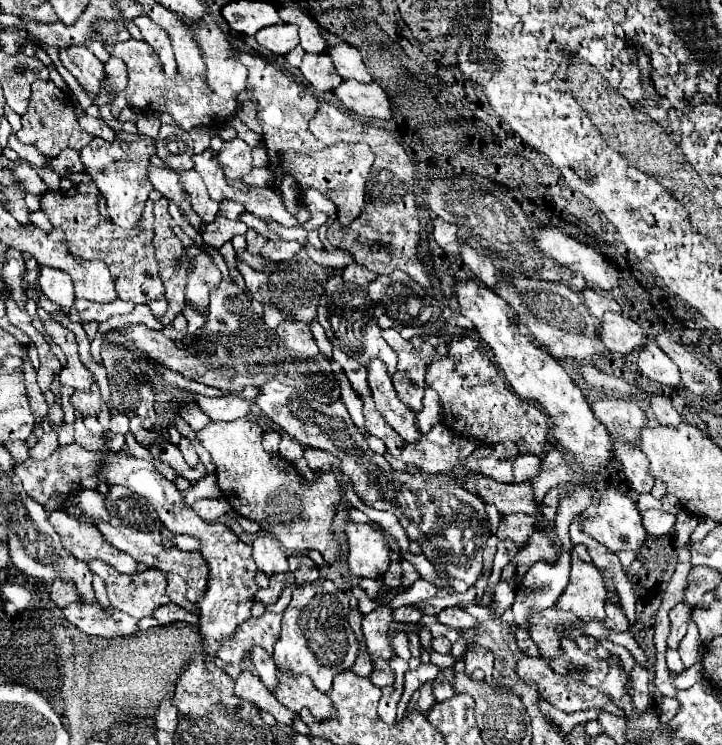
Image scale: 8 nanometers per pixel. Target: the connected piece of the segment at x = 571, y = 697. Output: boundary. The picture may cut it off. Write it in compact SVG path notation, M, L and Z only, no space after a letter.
M521 657L521 661L517 663L515 667L515 673L519 675L521 681L527 681L527 683L533 683L537 689L539 689L539 695L549 701L553 707L565 711L565 713L575 713L575 711L583 711L583 709L603 709L603 711L609 711L617 717L623 717L624 712L611 701L611 697L607 697L605 693L601 693L599 689L589 689L589 685L581 683L581 681L575 681L573 677L563 677L563 675L557 675L547 663L543 663L541 659L531 659L531 657Z

